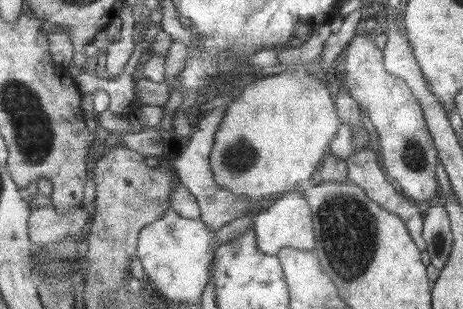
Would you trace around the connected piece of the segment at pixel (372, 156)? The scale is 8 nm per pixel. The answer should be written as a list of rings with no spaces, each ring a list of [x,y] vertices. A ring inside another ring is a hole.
[[[367,147],[367,149],[363,149],[363,151],[357,151],[347,160],[350,167],[351,180],[365,188],[367,194],[369,194],[373,200],[379,202],[384,209],[389,209],[392,213],[397,213],[397,215],[407,223],[410,233],[414,241],[418,244],[420,251],[428,251],[428,242],[424,237],[425,212],[421,211],[421,209],[417,207],[416,201],[403,193],[401,188],[389,177],[386,168],[381,167],[379,157],[377,153],[373,151],[372,147]]]

